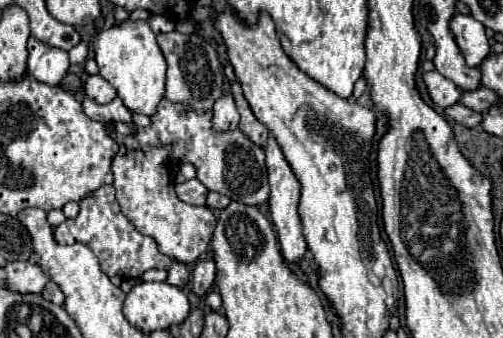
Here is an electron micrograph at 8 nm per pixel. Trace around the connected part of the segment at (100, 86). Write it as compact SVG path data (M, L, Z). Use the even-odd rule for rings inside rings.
M90 75L86 81L86 95L96 103L110 103L116 97L114 87L102 75Z

